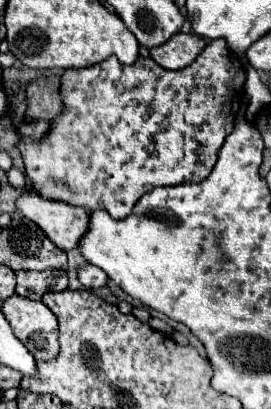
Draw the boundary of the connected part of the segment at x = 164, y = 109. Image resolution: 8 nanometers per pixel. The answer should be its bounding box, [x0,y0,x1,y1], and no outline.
[19,40,245,218]

